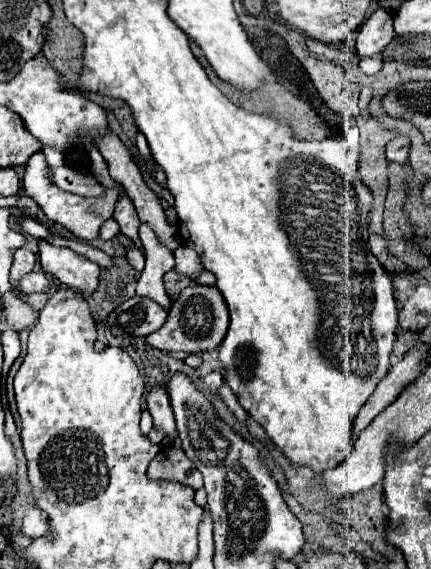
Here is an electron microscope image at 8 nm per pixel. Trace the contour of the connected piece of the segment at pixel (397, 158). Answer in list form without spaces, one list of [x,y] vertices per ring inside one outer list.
[[[399,136],[399,138],[391,140],[387,144],[387,160],[389,162],[397,162],[397,164],[405,164],[407,158],[409,158],[409,148],[411,148],[409,138]]]

